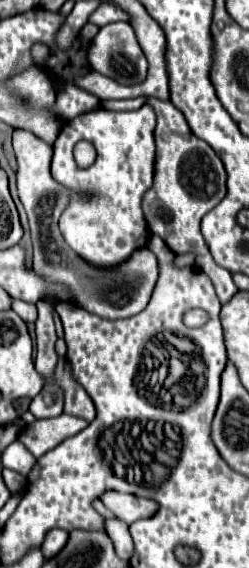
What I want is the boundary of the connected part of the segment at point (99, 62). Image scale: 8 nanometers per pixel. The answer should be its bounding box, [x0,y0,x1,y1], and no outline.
[89,23,147,85]

